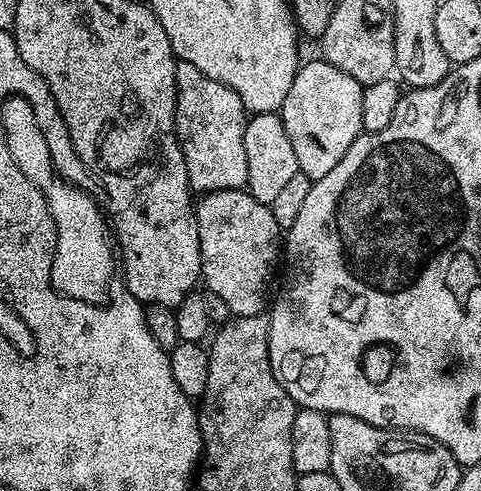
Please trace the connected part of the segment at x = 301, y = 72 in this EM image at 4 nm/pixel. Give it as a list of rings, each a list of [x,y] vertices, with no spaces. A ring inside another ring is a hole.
[[[316,61],[298,69],[291,92],[287,92],[287,100],[283,100],[279,111],[291,148],[295,148],[298,171],[314,180],[327,176],[363,132],[363,87],[330,62]]]

